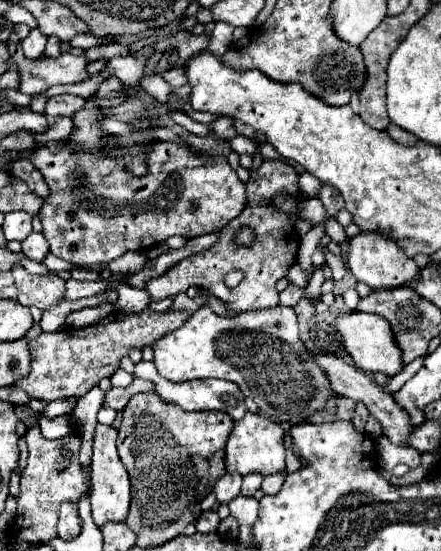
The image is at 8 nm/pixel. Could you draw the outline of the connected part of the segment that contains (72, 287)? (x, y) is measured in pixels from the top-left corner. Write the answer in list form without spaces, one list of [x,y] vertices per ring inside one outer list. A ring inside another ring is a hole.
[[[68,279],[68,281],[66,281],[66,291],[64,291],[62,301],[76,301],[76,299],[82,299],[82,297],[96,295],[96,293],[104,291],[104,287],[108,287],[108,285],[110,285],[108,281],[96,281],[96,283],[90,283],[90,281]]]

